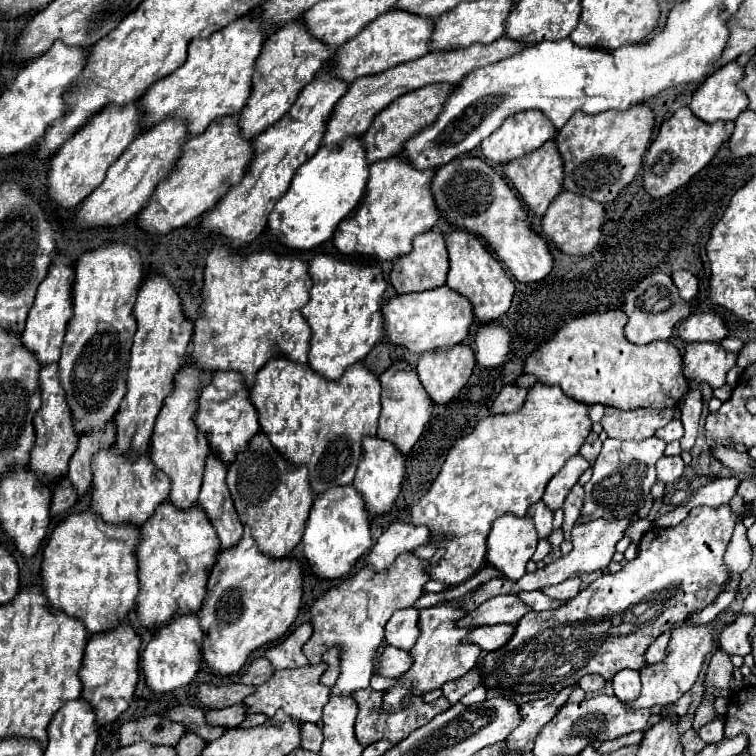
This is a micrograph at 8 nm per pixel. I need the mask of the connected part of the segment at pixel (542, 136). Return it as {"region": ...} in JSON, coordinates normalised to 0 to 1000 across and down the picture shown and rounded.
{"region":[[[690,147],[677,152],[648,179],[648,184],[638,187],[638,202],[651,216],[672,216],[677,210],[688,210],[709,197],[714,197],[722,187],[733,184],[735,171],[714,147]]]}

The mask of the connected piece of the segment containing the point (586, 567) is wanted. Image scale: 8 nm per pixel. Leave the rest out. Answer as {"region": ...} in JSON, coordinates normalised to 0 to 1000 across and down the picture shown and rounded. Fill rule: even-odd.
{"region":[[[833,681],[828,687],[786,687],[786,689],[778,689],[778,692],[762,692],[759,700],[757,700],[757,718],[759,718],[759,726],[751,731],[751,734],[743,734],[738,742],[722,747],[720,753],[712,753],[709,758],[696,758],[690,766],[685,769],[675,769],[675,766],[648,766],[646,771],[635,774],[627,784],[624,792],[616,795],[614,800],[614,808],[627,808],[630,803],[635,803],[635,798],[651,792],[651,790],[659,790],[659,787],[672,787],[672,784],[688,784],[688,782],[706,782],[706,779],[717,779],[722,774],[738,774],[754,763],[772,763],[772,761],[780,761],[786,758],[788,753],[799,753],[804,750],[804,745],[810,742],[810,734],[815,731],[815,718],[825,710],[828,700],[844,687],[844,681]]]}

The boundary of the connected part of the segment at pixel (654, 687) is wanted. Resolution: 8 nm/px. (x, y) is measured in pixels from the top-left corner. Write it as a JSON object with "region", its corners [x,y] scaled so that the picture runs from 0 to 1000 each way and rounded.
{"region":[[[960,811],[960,813],[952,813],[950,819],[944,819],[942,824],[937,827],[929,827],[929,829],[894,829],[889,835],[889,848],[881,858],[881,866],[876,872],[876,877],[868,877],[868,880],[857,880],[857,882],[849,882],[847,885],[847,898],[849,898],[849,914],[844,919],[844,925],[839,927],[831,927],[828,933],[833,938],[860,938],[865,933],[870,935],[878,935],[878,933],[886,933],[886,930],[894,930],[923,898],[926,893],[926,885],[929,885],[929,877],[934,872],[934,866],[942,861],[944,856],[944,835],[947,832],[955,832],[960,829],[963,824],[968,824],[968,813]]]}

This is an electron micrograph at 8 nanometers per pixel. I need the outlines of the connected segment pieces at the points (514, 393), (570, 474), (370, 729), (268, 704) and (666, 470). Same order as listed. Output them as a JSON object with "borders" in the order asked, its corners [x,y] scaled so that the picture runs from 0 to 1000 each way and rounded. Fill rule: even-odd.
{"borders":[[[[667,509],[661,522],[651,536],[651,546],[677,546],[685,544],[696,528],[696,515],[685,509]]],[[[759,602],[759,607],[751,607],[743,618],[743,623],[738,623],[738,628],[733,628],[733,634],[728,634],[722,652],[717,657],[717,663],[730,673],[741,673],[749,655],[754,652],[754,647],[765,639],[767,628],[780,620],[780,612],[770,604],[770,602]]],[[[492,909],[484,911],[474,911],[468,914],[468,927],[474,930],[474,948],[471,948],[471,978],[479,988],[487,988],[503,978],[513,978],[519,983],[529,983],[532,978],[537,978],[545,967],[550,967],[553,962],[558,962],[561,956],[571,954],[577,946],[587,943],[595,930],[590,922],[582,922],[571,930],[561,930],[558,922],[553,919],[540,919],[537,922],[537,935],[529,935],[524,940],[508,940],[505,938],[505,925],[508,925],[508,914],[495,914]]],[[[421,877],[421,880],[397,882],[397,885],[365,888],[354,903],[339,909],[339,917],[323,925],[323,930],[328,933],[328,943],[352,943],[354,948],[360,948],[365,938],[373,935],[389,951],[421,956],[426,951],[426,938],[437,922],[437,909],[423,903],[423,896],[431,888],[431,882],[434,882],[431,877]]],[[[876,604],[868,612],[868,620],[870,620],[870,634],[876,634],[878,639],[892,639],[905,626],[905,610],[902,604]]]]}

